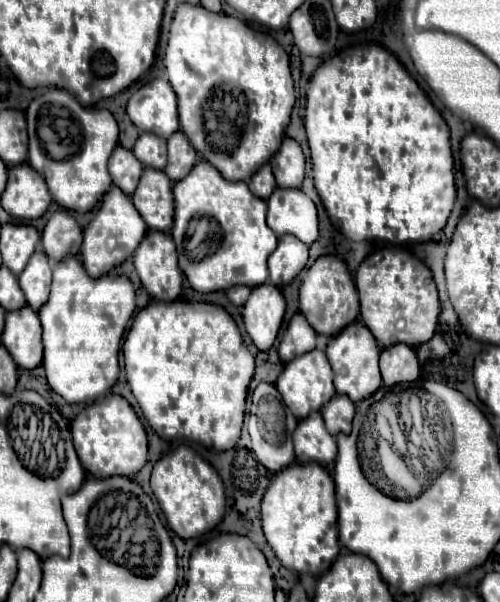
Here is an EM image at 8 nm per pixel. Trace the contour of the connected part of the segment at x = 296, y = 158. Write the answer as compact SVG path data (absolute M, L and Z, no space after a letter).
M284 138L278 154L272 156L270 160L276 184L280 188L300 188L304 180L304 168L306 160L302 154L302 148L296 140Z

